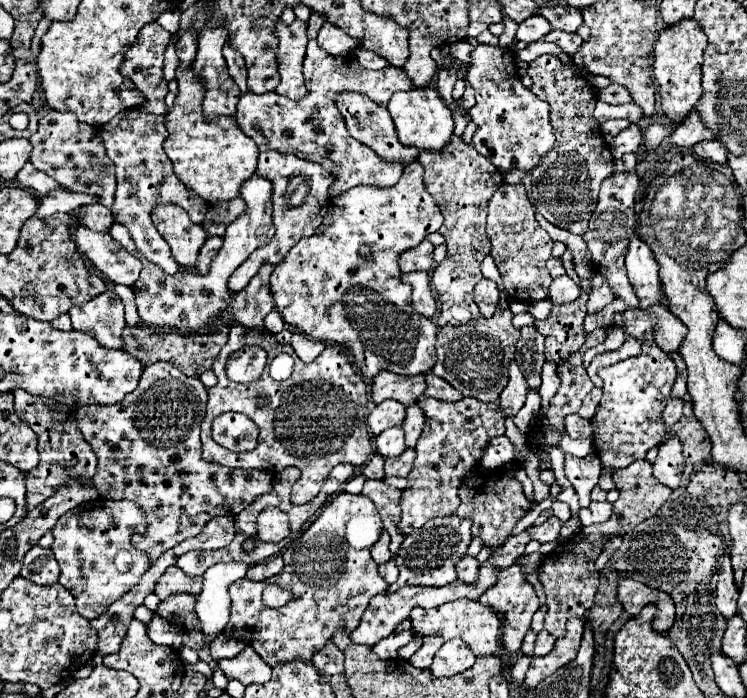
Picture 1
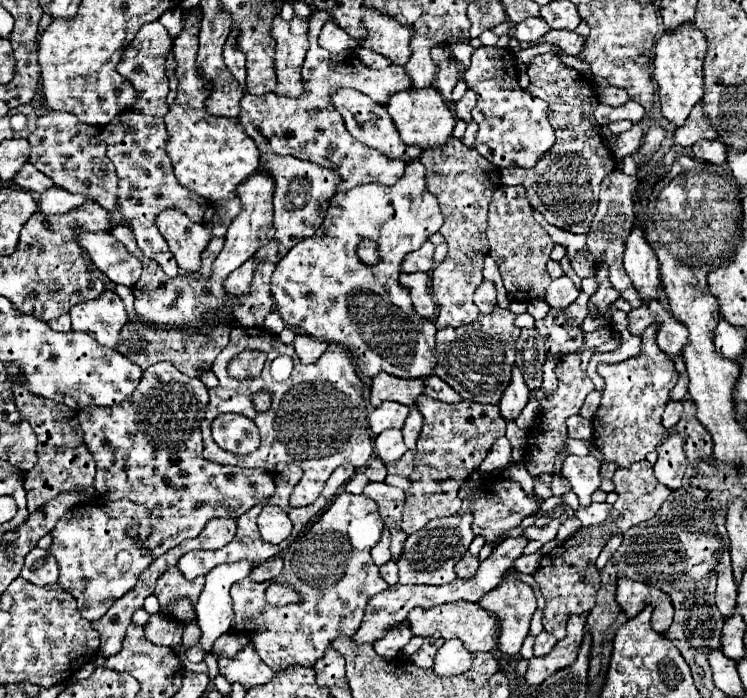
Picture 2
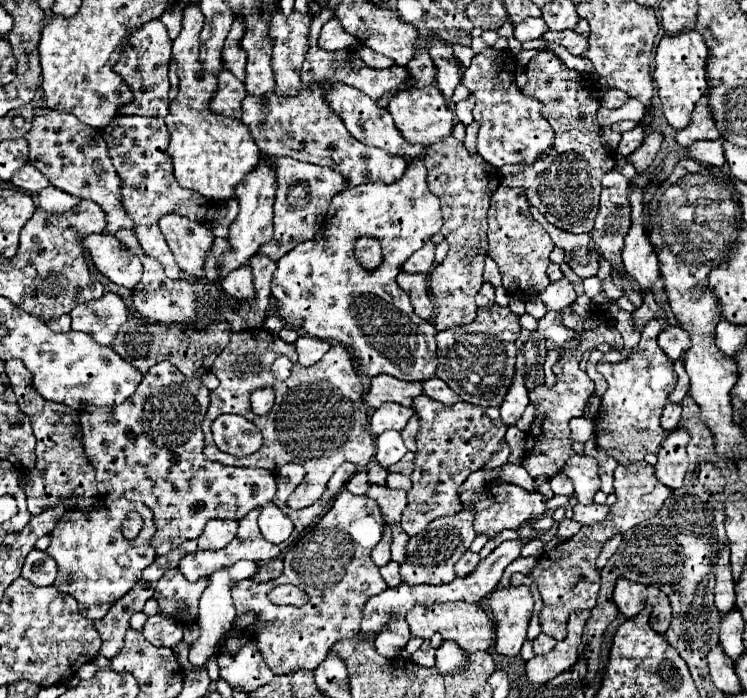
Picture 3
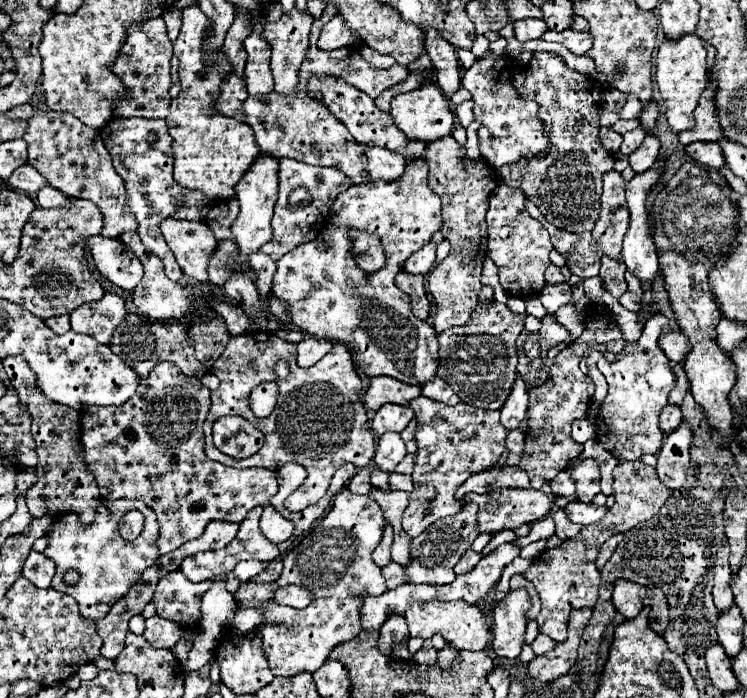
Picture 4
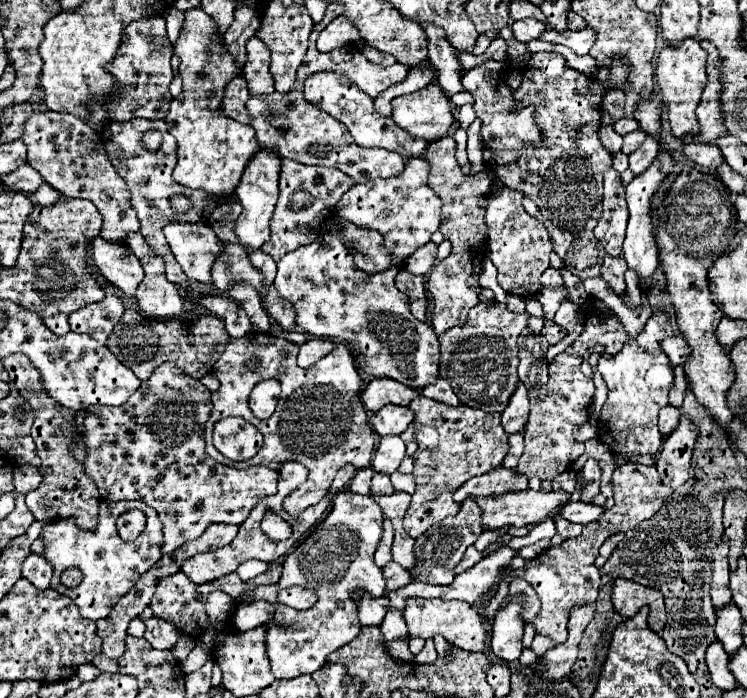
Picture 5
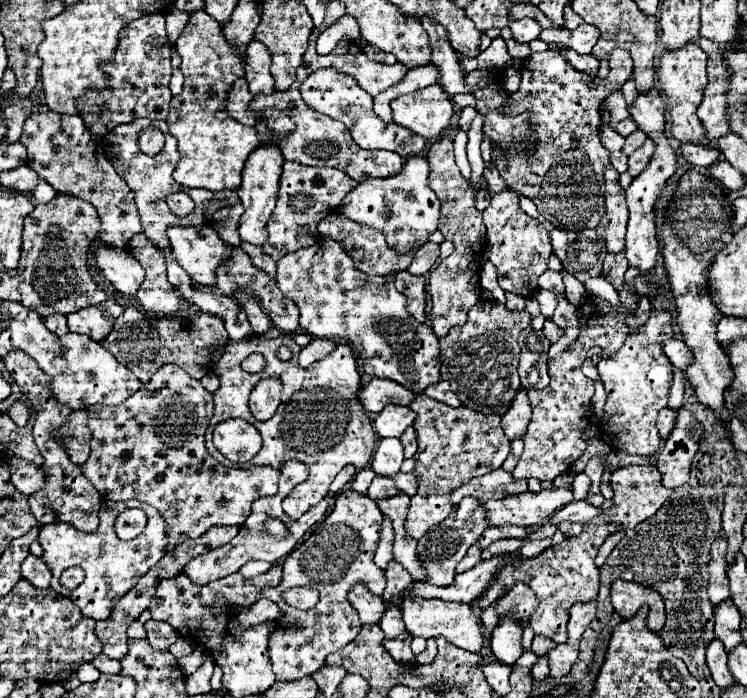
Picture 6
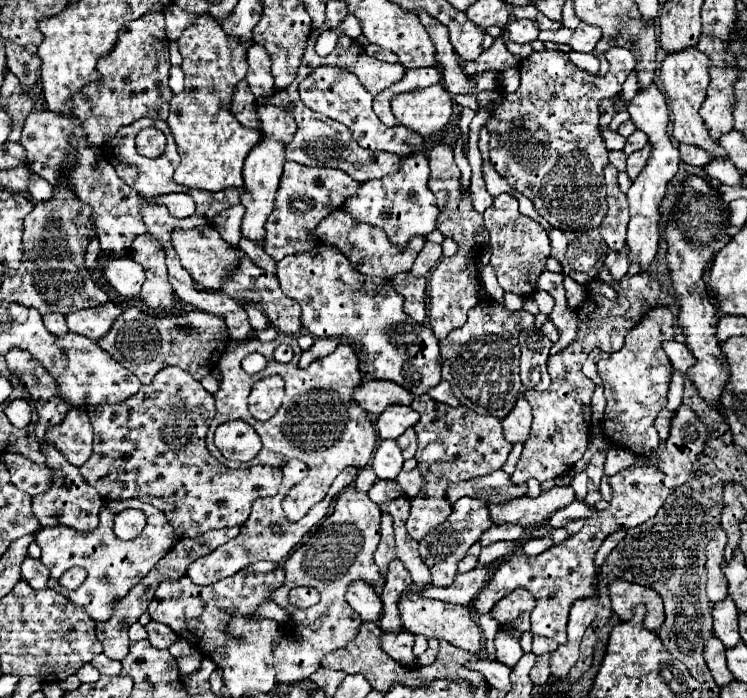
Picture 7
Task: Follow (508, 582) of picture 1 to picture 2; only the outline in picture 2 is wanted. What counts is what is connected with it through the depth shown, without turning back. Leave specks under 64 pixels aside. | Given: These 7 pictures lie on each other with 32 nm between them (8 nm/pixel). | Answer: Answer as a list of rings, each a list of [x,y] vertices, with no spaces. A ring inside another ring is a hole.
[[[516,572],[510,574],[508,578],[502,578],[502,582],[498,584],[498,588],[494,588],[492,592],[484,594],[480,598],[480,604],[492,612],[498,622],[500,622],[500,634],[498,634],[498,650],[510,656],[516,656],[520,652],[520,646],[524,642],[524,638],[528,636],[528,628],[530,628],[530,618],[536,612],[536,598],[532,594],[532,588],[524,582],[520,582],[516,578]]]

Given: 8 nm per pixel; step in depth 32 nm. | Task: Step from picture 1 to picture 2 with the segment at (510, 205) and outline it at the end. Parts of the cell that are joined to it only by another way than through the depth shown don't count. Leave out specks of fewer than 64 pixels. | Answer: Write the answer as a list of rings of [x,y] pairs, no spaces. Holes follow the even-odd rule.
[[[500,186],[490,202],[488,210],[488,242],[490,256],[500,268],[502,282],[506,292],[520,302],[530,302],[534,298],[542,298],[552,278],[546,272],[546,264],[550,260],[550,252],[554,242],[546,234],[546,230],[534,220],[532,206],[526,200],[526,192],[522,186]]]

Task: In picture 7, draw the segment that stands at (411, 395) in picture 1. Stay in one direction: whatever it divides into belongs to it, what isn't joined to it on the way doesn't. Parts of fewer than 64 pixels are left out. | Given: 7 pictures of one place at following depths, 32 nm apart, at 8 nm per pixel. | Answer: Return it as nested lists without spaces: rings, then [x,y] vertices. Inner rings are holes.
[[[368,380],[360,384],[352,396],[362,410],[372,414],[382,414],[392,404],[410,406],[414,400],[414,396],[410,396],[410,392],[404,392],[404,388],[392,382],[380,382],[380,380]]]

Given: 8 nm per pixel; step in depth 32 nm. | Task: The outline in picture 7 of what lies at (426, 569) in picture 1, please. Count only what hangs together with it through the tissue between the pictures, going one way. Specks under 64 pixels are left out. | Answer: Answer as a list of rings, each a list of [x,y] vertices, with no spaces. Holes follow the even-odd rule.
[[[460,498],[458,502],[452,504],[452,514],[450,518],[440,524],[434,534],[428,540],[420,542],[420,556],[422,560],[426,560],[426,566],[432,572],[432,584],[434,586],[442,586],[448,588],[456,574],[458,574],[458,562],[466,556],[468,548],[480,540],[482,532],[486,532],[492,526],[492,518],[488,512],[488,502],[478,500],[478,498]]]

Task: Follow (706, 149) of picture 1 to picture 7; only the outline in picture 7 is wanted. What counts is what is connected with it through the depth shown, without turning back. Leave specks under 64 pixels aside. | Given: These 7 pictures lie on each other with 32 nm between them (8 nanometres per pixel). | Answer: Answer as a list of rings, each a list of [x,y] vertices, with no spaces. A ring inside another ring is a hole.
[[[680,144],[680,158],[682,162],[690,164],[690,166],[706,166],[712,158],[708,156],[708,152],[704,152],[702,148],[696,148],[696,146],[686,146],[686,144]]]

